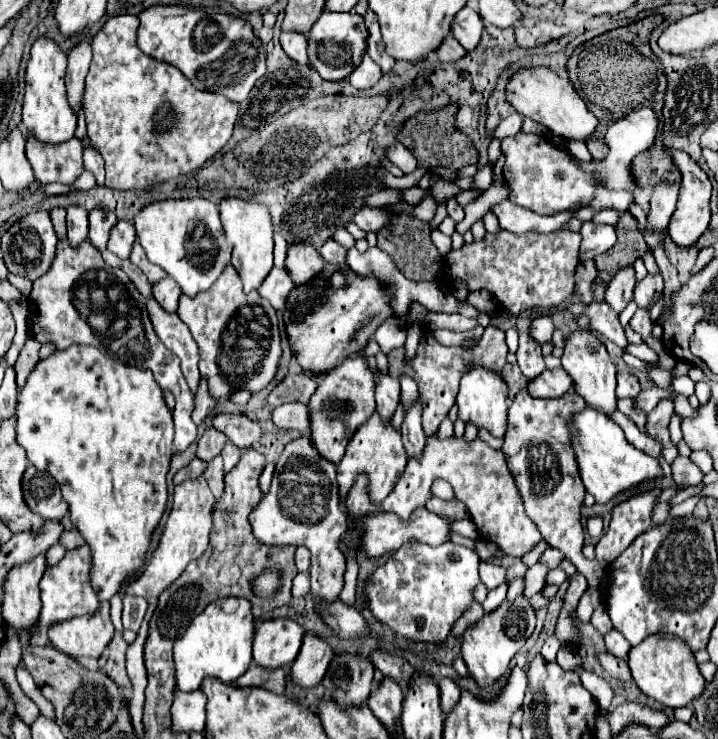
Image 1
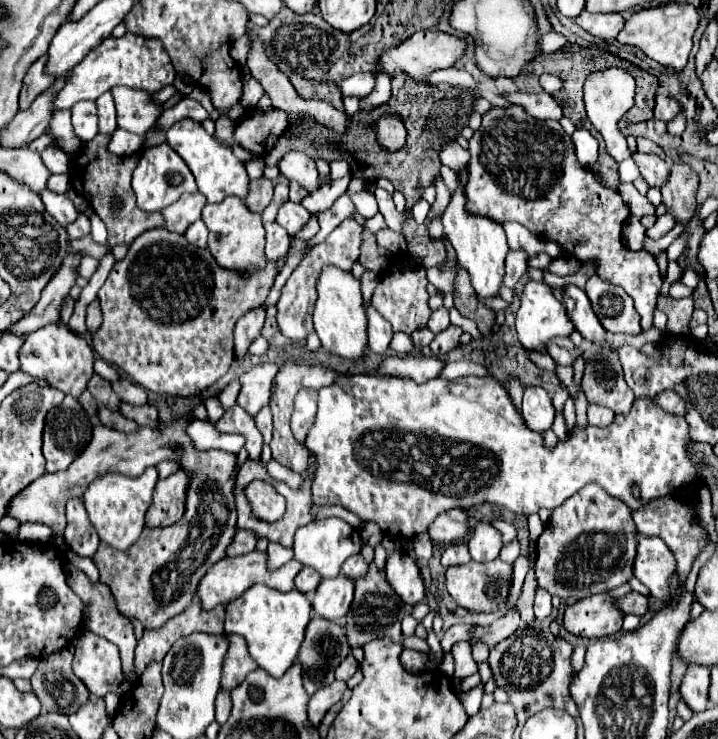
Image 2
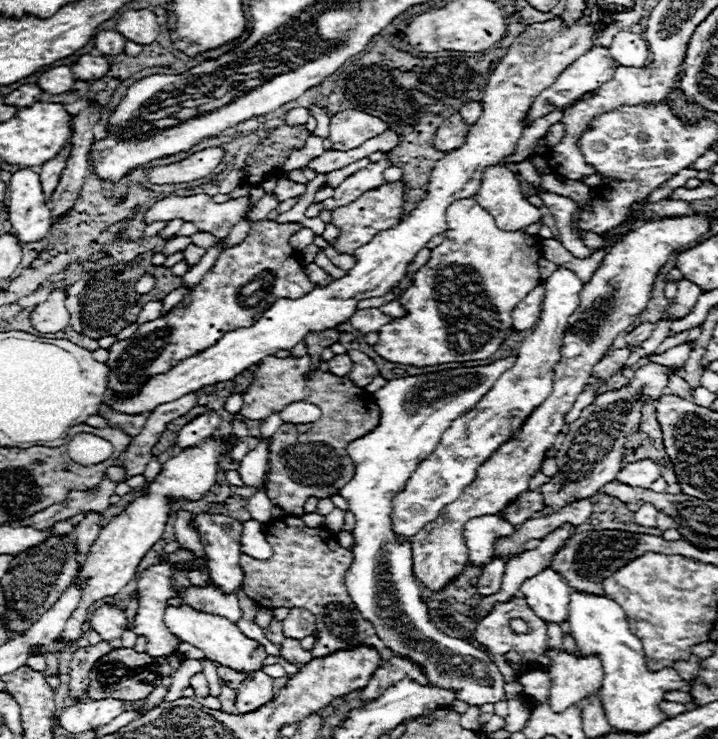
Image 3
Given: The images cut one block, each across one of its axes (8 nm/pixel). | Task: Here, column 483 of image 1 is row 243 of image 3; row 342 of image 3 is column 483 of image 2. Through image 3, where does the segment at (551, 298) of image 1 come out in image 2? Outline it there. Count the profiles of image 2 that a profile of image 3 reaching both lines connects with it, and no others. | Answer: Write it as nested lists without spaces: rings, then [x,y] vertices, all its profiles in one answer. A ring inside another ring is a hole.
[[[512,104],[508,108],[492,106],[484,116],[480,128],[470,138],[470,162],[468,162],[468,184],[466,198],[468,210],[474,214],[484,214],[488,218],[496,218],[496,222],[504,224],[506,220],[520,222],[536,236],[546,236],[546,240],[558,242],[566,254],[572,255],[580,262],[596,260],[596,274],[606,282],[622,286],[634,300],[638,314],[642,316],[642,330],[652,328],[656,294],[660,292],[660,272],[656,258],[648,252],[632,252],[622,244],[622,226],[630,216],[630,206],[622,200],[620,192],[608,188],[600,182],[600,178],[588,168],[578,164],[574,142],[562,130],[556,120],[536,120],[522,106]]]

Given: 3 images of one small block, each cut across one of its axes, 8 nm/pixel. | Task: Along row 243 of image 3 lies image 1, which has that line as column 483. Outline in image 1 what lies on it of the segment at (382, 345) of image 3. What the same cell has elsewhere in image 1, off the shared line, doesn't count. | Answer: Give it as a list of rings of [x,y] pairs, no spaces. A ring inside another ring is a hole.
[[[436,436],[428,438],[428,444],[424,448],[424,454],[420,458],[410,458],[408,466],[402,474],[402,480],[396,482],[394,490],[388,494],[384,504],[374,506],[368,500],[368,494],[364,490],[366,478],[360,476],[356,480],[356,486],[352,488],[348,500],[346,500],[346,510],[354,516],[362,516],[368,512],[394,512],[402,520],[406,520],[416,508],[424,506],[426,500],[432,496],[430,486],[434,478],[444,478],[452,484],[454,494],[458,500],[462,500],[468,506],[468,512],[472,520],[478,526],[480,538],[486,542],[492,542],[500,546],[508,556],[522,558],[530,550],[542,542],[540,530],[536,530],[536,524],[528,518],[520,492],[516,490],[516,484],[512,480],[512,474],[506,466],[504,454],[492,450],[488,444],[482,440],[474,440],[472,444],[466,442],[464,438],[448,438],[448,440],[438,440]]]

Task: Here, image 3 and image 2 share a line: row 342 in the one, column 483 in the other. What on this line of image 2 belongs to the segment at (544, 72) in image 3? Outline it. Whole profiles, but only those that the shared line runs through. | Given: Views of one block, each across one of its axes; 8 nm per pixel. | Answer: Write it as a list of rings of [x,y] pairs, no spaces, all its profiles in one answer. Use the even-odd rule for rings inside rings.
[[[466,168],[458,172],[458,178],[460,178],[460,186],[452,194],[450,204],[448,204],[448,208],[444,210],[444,216],[442,216],[444,236],[454,246],[458,262],[470,272],[472,288],[476,290],[476,294],[480,298],[498,296],[498,288],[500,288],[502,278],[504,278],[504,258],[508,254],[508,244],[506,244],[504,230],[498,222],[494,222],[490,218],[484,218],[484,216],[478,216],[478,214],[470,214],[466,210],[466,196],[464,196],[464,186],[466,186],[466,180],[468,180]]]

